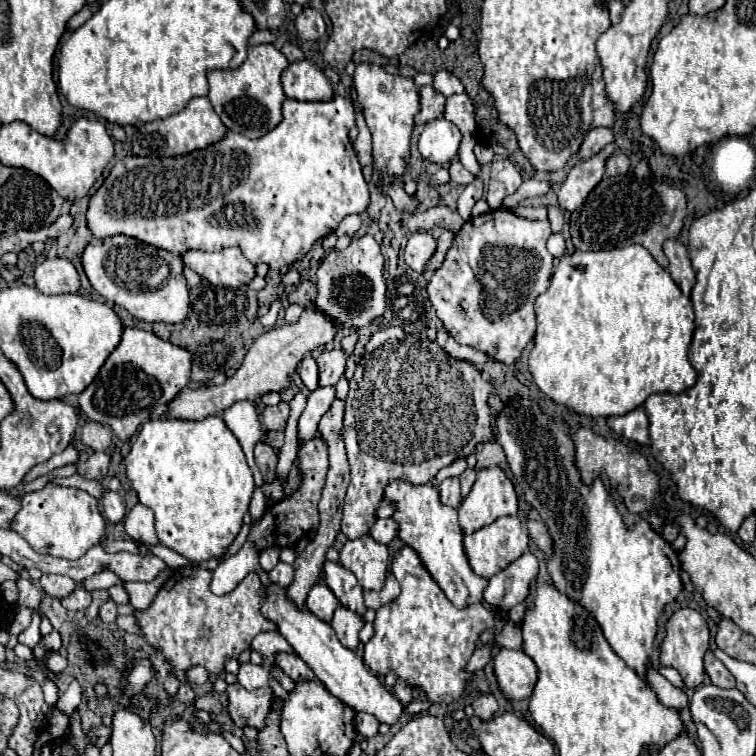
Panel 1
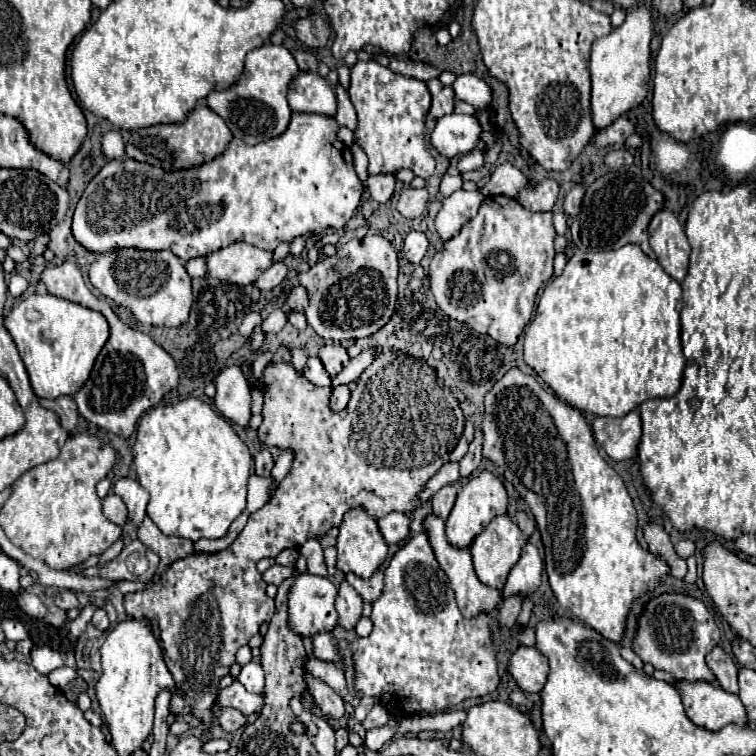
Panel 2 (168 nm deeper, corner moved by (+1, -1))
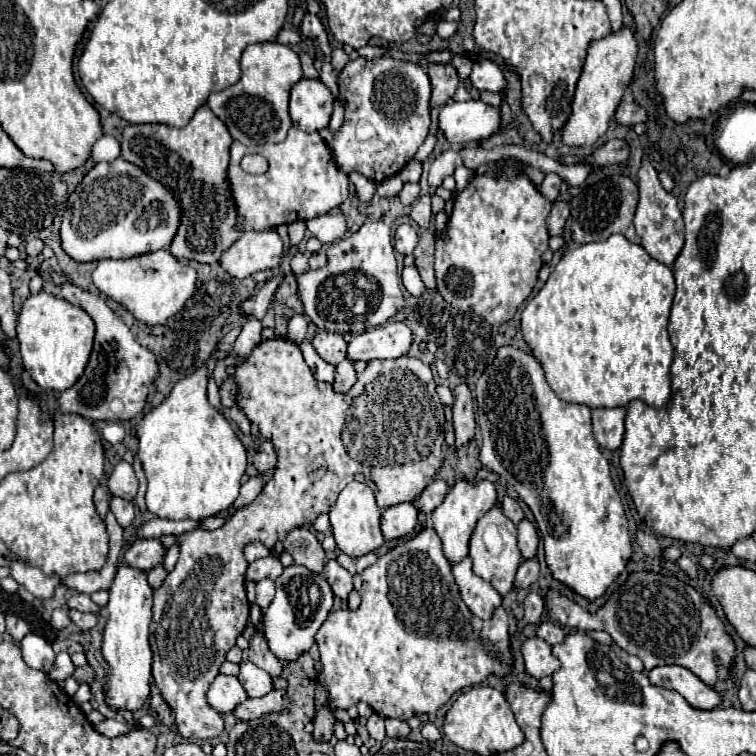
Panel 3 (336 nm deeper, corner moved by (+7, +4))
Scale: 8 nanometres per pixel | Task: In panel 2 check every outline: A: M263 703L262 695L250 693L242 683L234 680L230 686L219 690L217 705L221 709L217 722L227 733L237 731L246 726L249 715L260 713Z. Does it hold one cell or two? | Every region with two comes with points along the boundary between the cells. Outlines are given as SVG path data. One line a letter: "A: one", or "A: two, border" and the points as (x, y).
A: two, border (221, 708), (231, 706), (247, 716)

